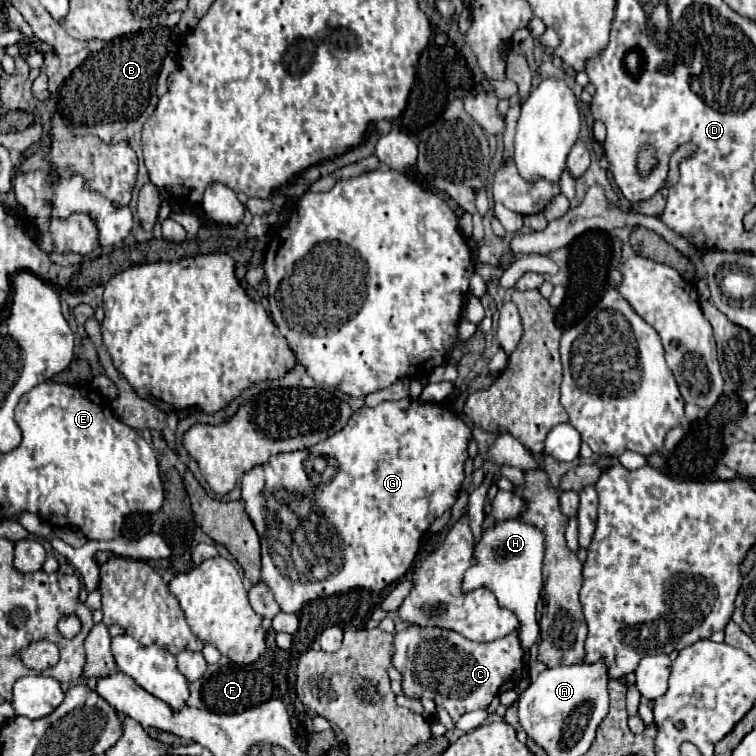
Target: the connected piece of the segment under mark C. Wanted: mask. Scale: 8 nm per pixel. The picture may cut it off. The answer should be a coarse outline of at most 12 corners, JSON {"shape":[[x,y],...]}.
{"shape":[[441,627],[395,633],[407,699],[455,721],[517,673],[517,631],[475,643]]}

